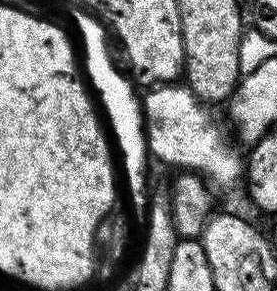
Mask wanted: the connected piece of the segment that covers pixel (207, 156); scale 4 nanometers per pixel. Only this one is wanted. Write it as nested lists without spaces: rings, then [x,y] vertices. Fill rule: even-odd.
[[[177,83],[168,84],[165,86],[154,86],[149,89],[150,92],[147,94],[147,96],[144,96],[144,127],[146,129],[146,142],[149,148],[149,151],[151,153],[154,152],[156,155],[159,156],[160,159],[163,160],[166,164],[175,164],[176,169],[178,170],[189,170],[191,173],[195,173],[200,177],[205,178],[211,185],[219,184],[222,188],[230,188],[233,186],[234,183],[237,182],[238,179],[243,179],[244,176],[244,156],[242,153],[242,156],[240,153],[237,152],[236,149],[233,148],[232,145],[230,145],[230,140],[228,137],[225,136],[224,133],[222,133],[222,128],[220,125],[217,124],[216,121],[214,121],[214,116],[209,107],[203,101],[199,100],[197,96],[194,95],[193,92],[190,91],[189,87],[181,86],[182,88],[178,88],[179,85]]]

